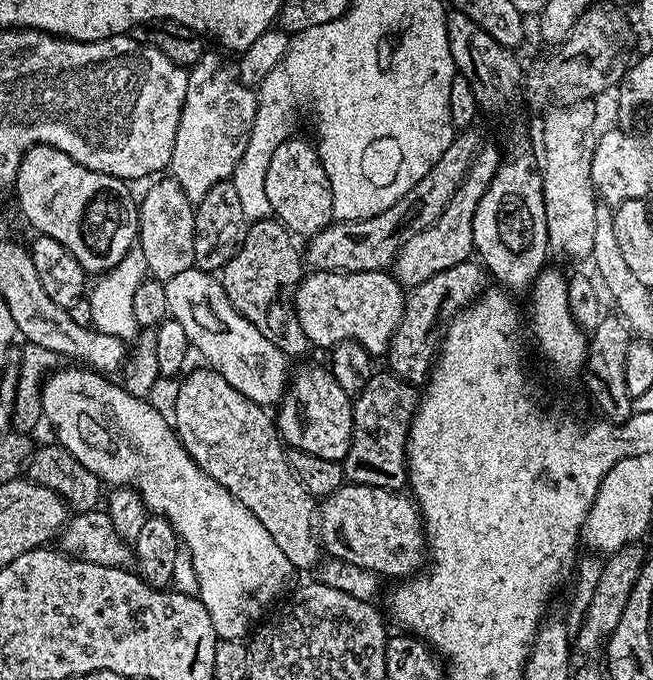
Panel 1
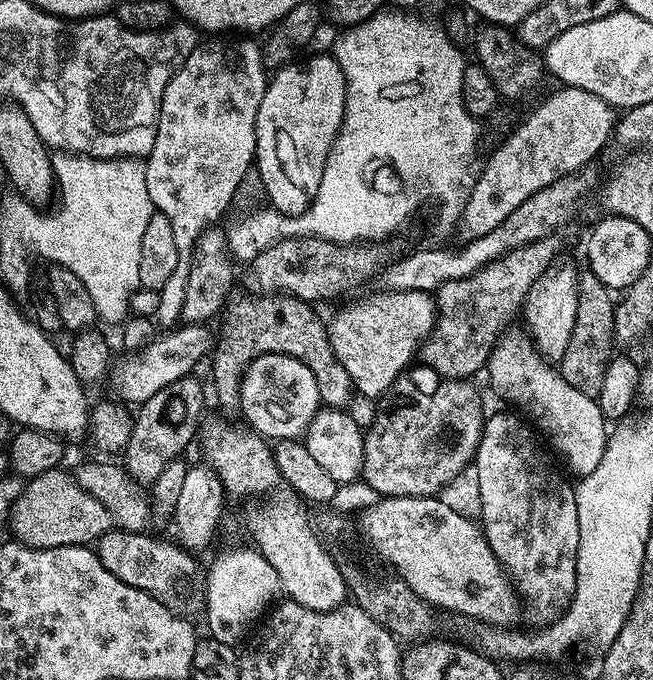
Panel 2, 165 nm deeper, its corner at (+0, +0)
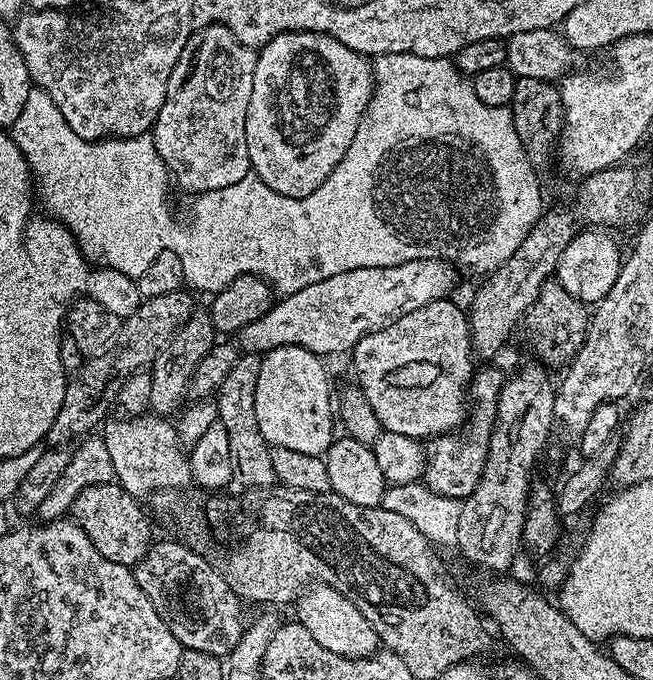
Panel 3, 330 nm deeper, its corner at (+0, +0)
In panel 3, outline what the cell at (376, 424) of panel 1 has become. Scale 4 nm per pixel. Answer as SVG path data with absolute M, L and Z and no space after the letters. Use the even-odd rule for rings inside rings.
M484 366L481 372L479 369L473 375L471 384L468 385L466 396L470 401L470 407L467 409L466 419L462 427L454 432L446 432L443 436L431 437L430 443L426 448L424 475L422 477L423 483L427 485L430 491L445 495L447 498L463 501L464 497L471 494L474 490L474 486L478 486L478 482L482 478L482 470L486 466L486 456L490 450L490 434L494 430L496 411L498 410L500 388L506 379L506 372L503 372L502 369L488 367L492 366Z

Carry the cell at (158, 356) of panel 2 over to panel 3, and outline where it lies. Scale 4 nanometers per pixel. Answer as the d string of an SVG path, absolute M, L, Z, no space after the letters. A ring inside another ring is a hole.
M422 258L394 266L348 270L342 274L335 274L332 278L305 286L297 293L281 295L273 303L272 308L266 310L266 314L262 314L262 318L254 318L254 322L242 326L238 333L238 347L244 354L265 354L276 347L286 346L304 347L321 358L336 356L339 352L348 354L359 340L366 338L366 334L382 330L398 318L410 314L410 310L418 310L418 306L426 306L435 300L451 297L456 275L457 269L449 261L438 258Z

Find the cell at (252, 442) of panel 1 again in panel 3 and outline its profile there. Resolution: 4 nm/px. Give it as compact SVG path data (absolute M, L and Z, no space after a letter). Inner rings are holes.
M319 582L313 583L295 601L295 608L295 619L302 626L306 626L306 630L310 630L314 642L326 646L326 650L331 650L334 654L342 654L351 660L360 660L363 656L371 656L381 647L380 635L376 633L374 626L370 626L370 622L366 622L362 610L358 610L358 606L350 602L350 598L346 598L330 586Z

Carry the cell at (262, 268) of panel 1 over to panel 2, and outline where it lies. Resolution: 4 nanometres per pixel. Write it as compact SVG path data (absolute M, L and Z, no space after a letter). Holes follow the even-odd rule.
M244 294L234 304L223 317L224 337L215 341L210 353L212 388L222 411L235 414L241 411L240 384L244 372L255 359L270 354L289 355L308 366L318 384L323 407L344 410L351 405L354 389L350 374L346 374L346 366L338 362L334 346L330 346L328 324L320 321L319 314L312 309L315 307L309 301L279 294Z

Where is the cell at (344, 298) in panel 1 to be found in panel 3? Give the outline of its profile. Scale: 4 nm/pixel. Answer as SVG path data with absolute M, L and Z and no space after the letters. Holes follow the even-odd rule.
M455 299L435 300L418 310L410 310L402 318L382 330L366 334L350 353L356 367L355 383L366 394L366 402L378 414L381 429L394 434L406 434L423 441L446 432L457 431L466 419L466 393L474 375L472 335L467 311L455 304Z

